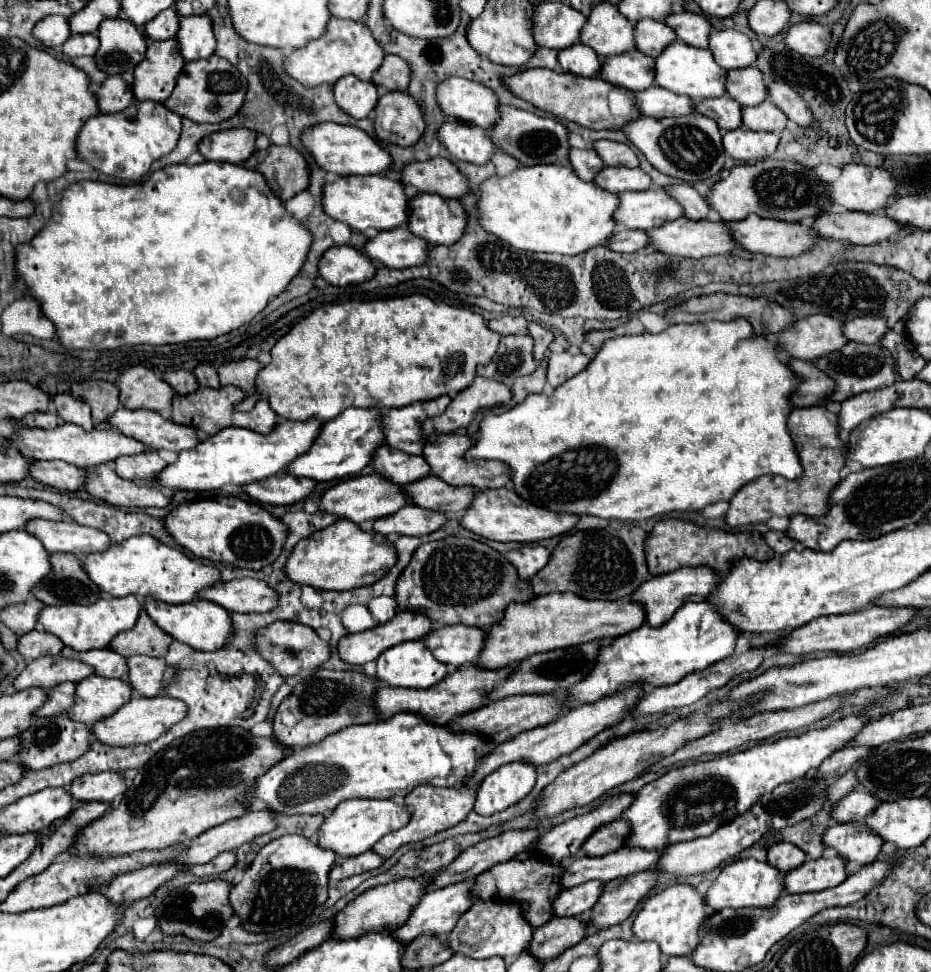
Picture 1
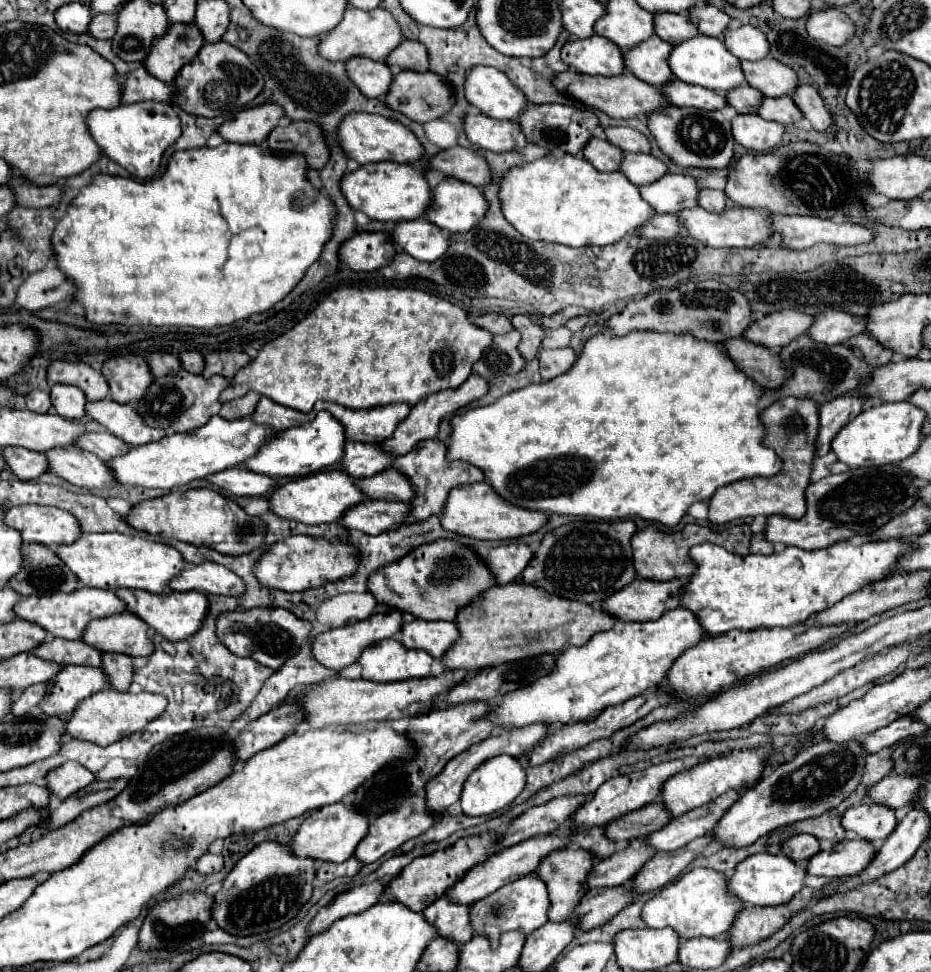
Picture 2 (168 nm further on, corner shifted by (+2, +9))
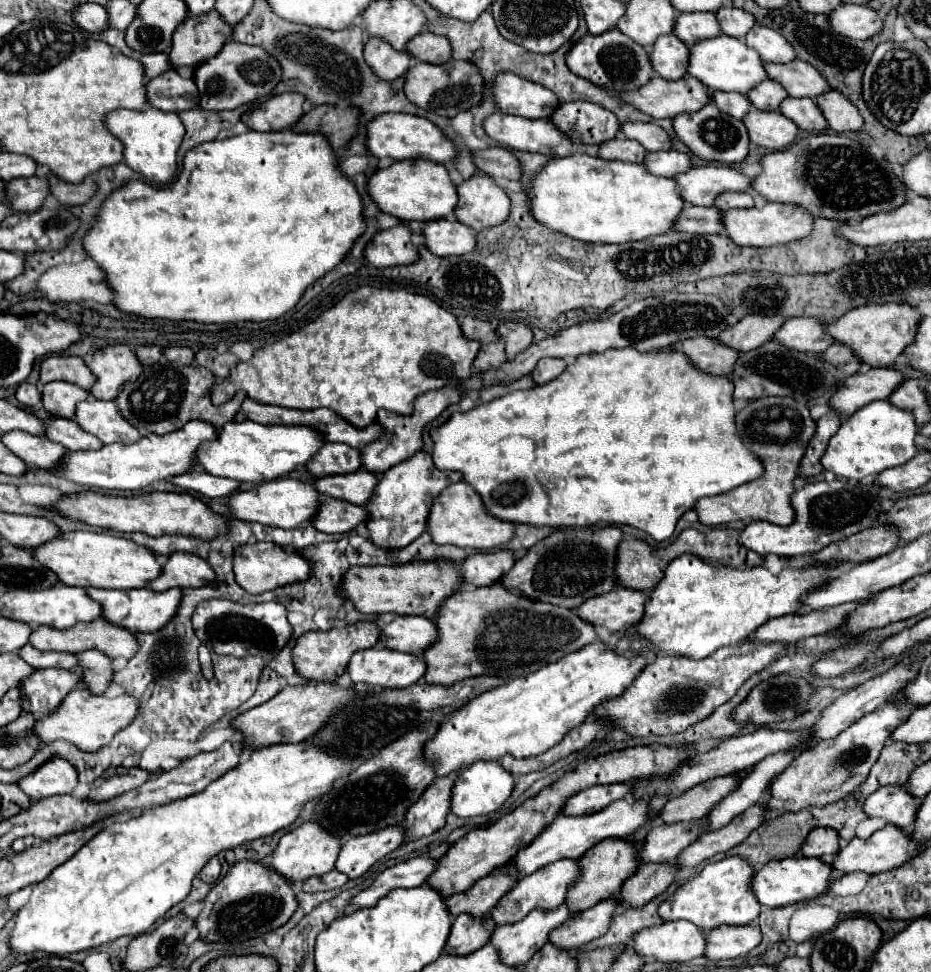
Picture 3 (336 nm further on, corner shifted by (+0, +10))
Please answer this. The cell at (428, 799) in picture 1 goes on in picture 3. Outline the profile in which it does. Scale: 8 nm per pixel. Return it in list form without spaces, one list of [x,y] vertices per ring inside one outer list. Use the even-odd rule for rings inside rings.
[[[390,826],[380,832],[372,832],[366,836],[356,836],[348,840],[338,854],[336,870],[344,872],[350,880],[360,878],[372,864],[376,864],[382,856],[390,854],[404,840],[402,826]]]

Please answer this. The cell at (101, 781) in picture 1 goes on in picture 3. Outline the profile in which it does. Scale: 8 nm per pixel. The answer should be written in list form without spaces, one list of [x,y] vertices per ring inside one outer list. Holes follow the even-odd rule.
[[[52,758],[36,768],[36,772],[24,776],[24,780],[18,780],[20,790],[24,790],[26,796],[30,796],[32,800],[42,800],[56,794],[70,794],[76,784],[76,770],[62,758]]]

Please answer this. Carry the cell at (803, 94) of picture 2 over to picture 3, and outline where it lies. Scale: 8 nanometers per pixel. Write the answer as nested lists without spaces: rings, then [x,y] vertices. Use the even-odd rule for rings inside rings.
[[[826,92],[816,98],[816,104],[824,112],[828,126],[832,132],[856,132],[862,128],[864,118],[860,116],[858,108],[842,94],[842,92]]]

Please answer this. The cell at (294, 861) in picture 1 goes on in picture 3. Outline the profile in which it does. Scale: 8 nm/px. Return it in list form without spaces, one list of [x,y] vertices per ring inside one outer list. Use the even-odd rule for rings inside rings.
[[[236,862],[228,874],[212,886],[204,898],[204,908],[194,920],[204,942],[244,942],[284,926],[294,914],[298,902],[292,886],[274,870],[260,862]]]

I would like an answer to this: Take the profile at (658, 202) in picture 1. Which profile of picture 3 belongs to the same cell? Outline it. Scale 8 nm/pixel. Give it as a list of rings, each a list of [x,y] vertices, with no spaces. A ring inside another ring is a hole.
[[[700,166],[676,176],[680,196],[686,204],[712,206],[716,196],[728,190],[748,190],[752,178],[732,166]]]

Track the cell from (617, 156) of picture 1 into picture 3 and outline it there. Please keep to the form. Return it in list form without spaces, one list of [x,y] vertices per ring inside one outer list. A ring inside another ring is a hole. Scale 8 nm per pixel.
[[[632,122],[632,124],[622,124],[622,134],[626,138],[638,140],[648,152],[658,152],[658,150],[670,150],[672,148],[672,138],[670,134],[652,124],[652,122]]]

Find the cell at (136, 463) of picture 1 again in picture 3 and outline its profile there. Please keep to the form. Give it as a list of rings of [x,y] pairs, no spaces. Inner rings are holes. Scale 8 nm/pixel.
[[[48,418],[48,432],[44,432],[44,436],[56,444],[62,444],[66,450],[100,448],[100,440],[96,440],[96,436],[80,430],[80,426],[68,418]]]

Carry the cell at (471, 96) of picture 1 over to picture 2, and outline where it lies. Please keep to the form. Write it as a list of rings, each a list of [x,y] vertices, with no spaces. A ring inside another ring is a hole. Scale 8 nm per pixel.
[[[476,65],[466,73],[464,97],[480,113],[500,121],[514,121],[528,105],[526,97],[502,71],[482,65]]]

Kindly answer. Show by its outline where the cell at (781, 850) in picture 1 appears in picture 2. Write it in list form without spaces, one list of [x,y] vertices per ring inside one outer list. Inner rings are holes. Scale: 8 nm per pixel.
[[[794,835],[784,841],[782,853],[796,863],[804,863],[814,853],[818,853],[818,839],[812,835]]]

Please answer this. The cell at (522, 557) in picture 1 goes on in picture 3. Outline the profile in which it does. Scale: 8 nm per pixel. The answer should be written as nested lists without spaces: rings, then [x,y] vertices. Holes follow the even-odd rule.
[[[510,550],[476,552],[462,562],[460,576],[464,584],[490,586],[496,584],[512,566],[514,566],[514,556]]]

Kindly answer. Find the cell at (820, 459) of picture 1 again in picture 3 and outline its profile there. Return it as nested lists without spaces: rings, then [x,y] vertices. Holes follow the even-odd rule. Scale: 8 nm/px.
[[[780,396],[760,398],[746,404],[742,410],[736,412],[736,428],[740,432],[740,438],[760,458],[764,466],[764,474],[726,494],[700,498],[694,504],[698,520],[704,526],[718,526],[718,524],[734,522],[734,520],[742,520],[742,522],[764,520],[778,526],[792,524],[794,520],[794,510],[790,504],[790,494],[794,492],[792,480],[796,478],[798,462],[804,456],[808,440],[814,436],[814,428],[816,428],[814,420],[810,418],[808,406],[792,398],[780,398]]]

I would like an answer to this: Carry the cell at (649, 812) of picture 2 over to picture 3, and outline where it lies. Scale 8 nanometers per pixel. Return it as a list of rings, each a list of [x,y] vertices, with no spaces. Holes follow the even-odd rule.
[[[728,774],[722,778],[706,780],[706,784],[698,784],[684,792],[678,798],[672,798],[662,810],[660,818],[666,824],[682,822],[682,820],[698,820],[708,814],[708,808],[716,804],[716,800],[722,800],[736,788],[736,780],[740,780],[740,774]]]

